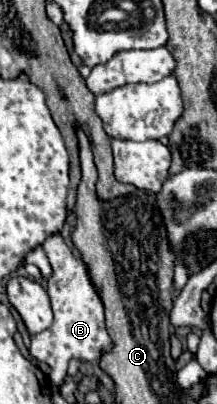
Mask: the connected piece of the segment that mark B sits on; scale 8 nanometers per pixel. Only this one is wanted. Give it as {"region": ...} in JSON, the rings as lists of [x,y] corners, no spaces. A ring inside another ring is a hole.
{"region":[[[51,235],[43,243],[43,251],[51,263],[51,277],[47,279],[47,293],[51,297],[53,307],[53,325],[37,335],[31,337],[29,353],[37,361],[43,361],[51,367],[51,383],[59,387],[63,379],[67,377],[67,363],[69,359],[81,359],[81,361],[99,361],[103,353],[113,349],[113,341],[105,327],[105,309],[103,301],[97,293],[97,287],[93,285],[93,279],[89,275],[89,267],[81,257],[75,257],[69,245],[65,243],[63,235]]]}

